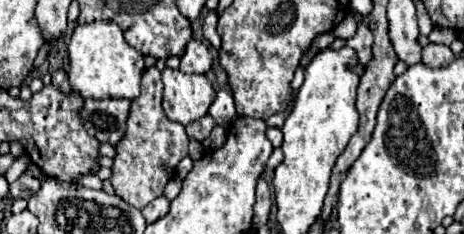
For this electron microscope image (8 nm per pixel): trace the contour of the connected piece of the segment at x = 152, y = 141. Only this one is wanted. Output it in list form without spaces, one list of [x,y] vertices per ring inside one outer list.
[[[156,66],[148,68],[142,76],[142,94],[132,100],[126,136],[116,146],[116,158],[112,166],[112,186],[116,194],[126,200],[130,206],[142,210],[148,202],[162,196],[166,182],[174,176],[176,164],[188,156],[188,136],[184,126],[178,122],[170,122],[160,106],[162,102],[161,72]]]

